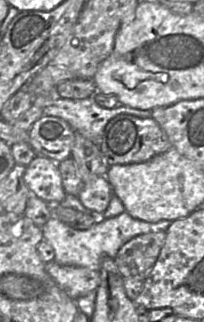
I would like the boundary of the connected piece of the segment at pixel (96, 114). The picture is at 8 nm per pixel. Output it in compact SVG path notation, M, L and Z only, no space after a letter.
M93 96L81 100L58 98L43 108L43 114L62 118L72 129L99 146L107 123L117 115L129 114L151 118L150 110L119 105L115 108L99 106Z

